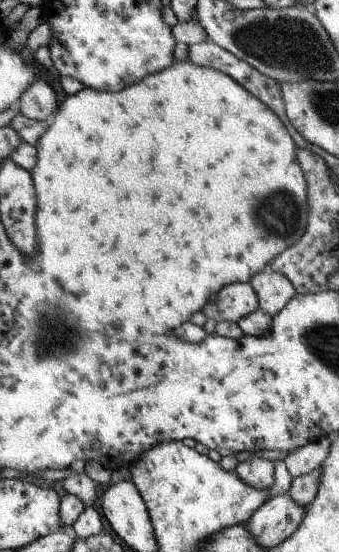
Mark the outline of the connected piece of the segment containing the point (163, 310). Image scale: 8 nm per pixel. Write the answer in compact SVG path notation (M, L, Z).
M174 61L165 69L148 75L142 80L136 81L118 92L97 91L84 87L74 95L68 95L61 102L56 112L50 118L51 123L46 132L40 136L35 144L36 164L30 172L30 178L34 190L36 190L36 214L34 214L34 224L36 224L36 238L38 242L34 242L34 252L38 250L42 262L40 262L40 272L42 272L42 288L44 288L44 274L50 274L52 278L56 278L56 284L66 291L76 291L76 298L80 304L84 304L84 308L92 308L92 316L104 322L110 322L112 326L120 328L128 338L136 338L140 334L170 334L170 330L174 330L176 326L180 326L182 322L189 320L190 314L198 312L204 304L206 304L212 296L216 294L223 286L232 283L248 283L251 276L258 274L260 271L267 269L269 262L280 254L287 246L292 246L302 235L306 228L309 206L307 205L307 184L299 167L295 151L297 146L294 144L293 138L288 134L289 126L282 124L280 120L267 106L264 106L252 93L242 88L237 82L234 82L227 74L221 73L219 70L195 65L193 62Z

